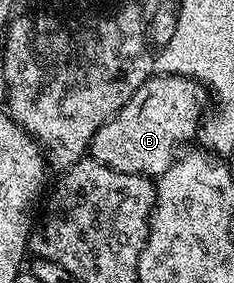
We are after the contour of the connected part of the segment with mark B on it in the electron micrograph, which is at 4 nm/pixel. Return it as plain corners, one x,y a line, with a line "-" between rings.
151,75
149,80
132,94
132,98
108,122
96,130
88,152
117,172
129,176
157,178
174,164
178,144
195,139
194,91
200,88
199,81
188,76

